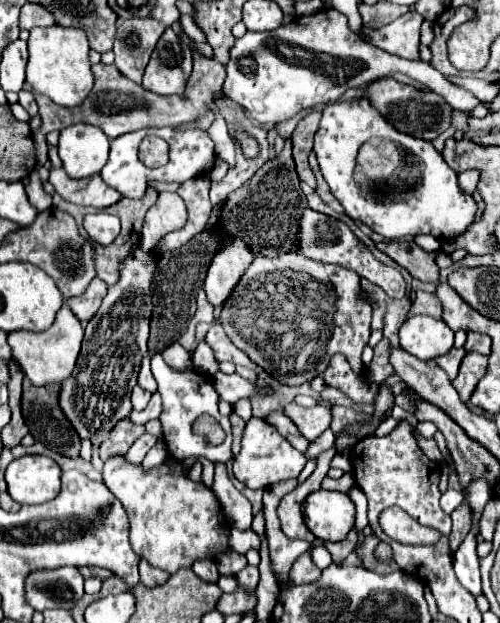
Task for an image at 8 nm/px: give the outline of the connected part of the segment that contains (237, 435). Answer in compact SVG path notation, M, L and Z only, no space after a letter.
M231 413L229 419L231 419L231 425L233 425L233 455L237 455L239 449L241 449L241 437L243 437L245 421L237 413Z

